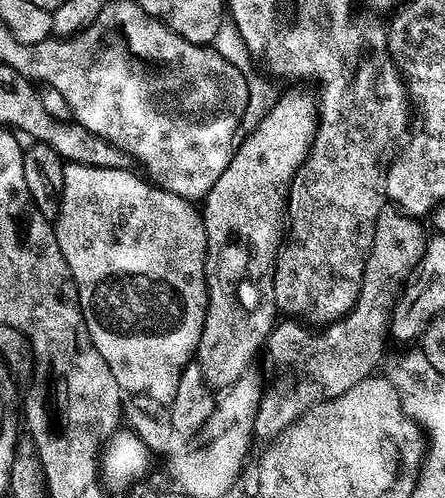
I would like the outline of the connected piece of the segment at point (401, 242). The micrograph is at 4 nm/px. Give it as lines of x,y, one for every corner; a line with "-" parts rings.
394,205
383,207
377,220
377,228
373,236
373,244
367,252
367,263
361,280
361,292
357,296
357,304
344,317
330,323
319,334
307,334
308,327
295,320
283,320
276,325
267,337
265,350
271,353
271,362
275,365
275,383
266,387
263,399
255,417
255,438
273,440
289,424
295,422
310,406
324,402
329,398
336,398
341,392
353,388
353,384
361,384
361,380
372,377
375,370
384,361
383,349
389,343
391,328
391,310
395,302
403,293
404,286
414,275
419,261
423,258
423,251
427,248
428,235
423,235
423,226
410,213
400,212

